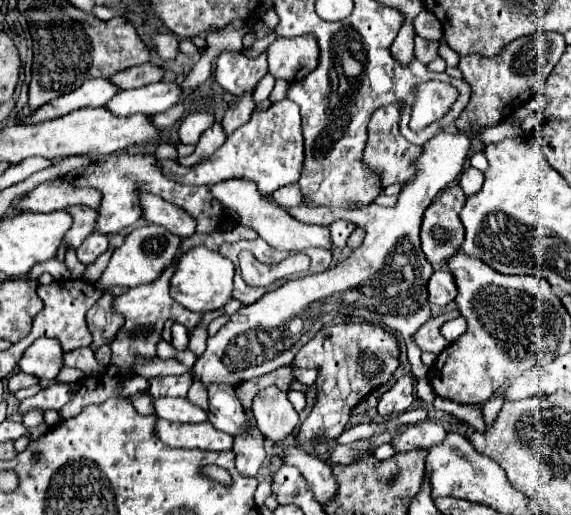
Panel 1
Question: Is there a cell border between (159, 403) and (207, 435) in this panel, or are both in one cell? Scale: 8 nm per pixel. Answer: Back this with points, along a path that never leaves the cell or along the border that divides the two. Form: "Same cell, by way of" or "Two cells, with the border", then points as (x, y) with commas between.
Two cells, with the border (159, 419), (190, 424), (199, 424), (207, 421)

